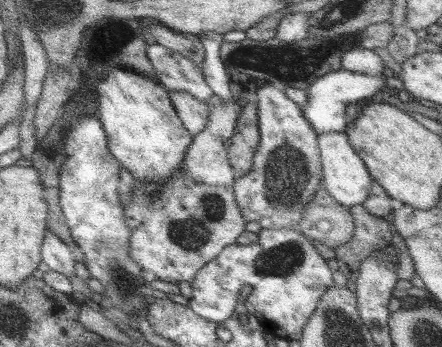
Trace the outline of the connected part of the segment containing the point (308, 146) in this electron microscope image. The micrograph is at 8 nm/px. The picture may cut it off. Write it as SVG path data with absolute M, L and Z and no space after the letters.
M265 83L257 91L259 143L249 174L236 177L233 183L234 197L246 222L257 222L261 228L289 227L297 229L301 213L309 199L323 182L318 136L311 123L304 117L302 108L290 99L285 91L274 84Z

